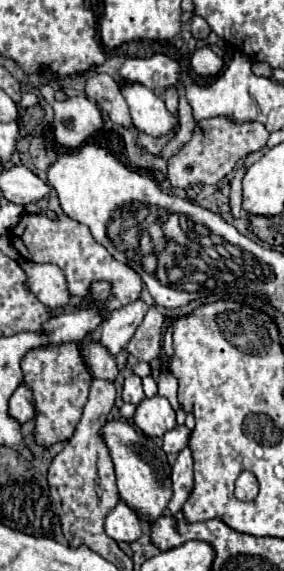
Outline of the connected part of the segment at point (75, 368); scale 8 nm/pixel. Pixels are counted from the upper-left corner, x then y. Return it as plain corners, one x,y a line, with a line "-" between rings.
76,343
64,345
44,345
40,349
30,349
20,361
24,379
22,385
32,389
32,399
36,407
34,415
34,441
40,447
50,447
68,441
82,417
82,409
88,401
90,373
82,361

